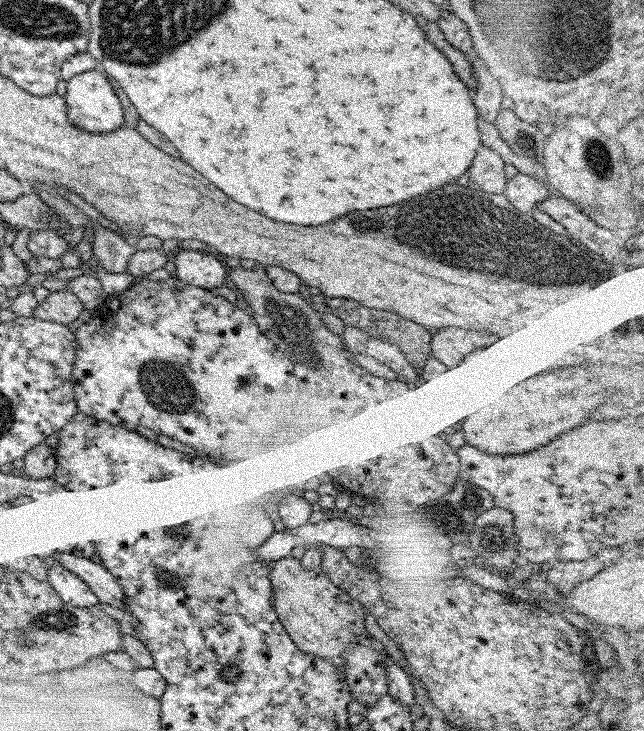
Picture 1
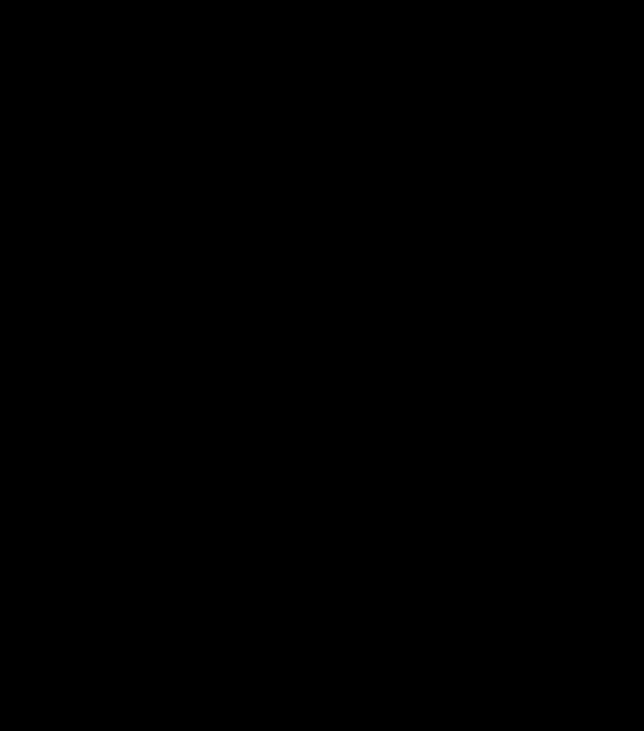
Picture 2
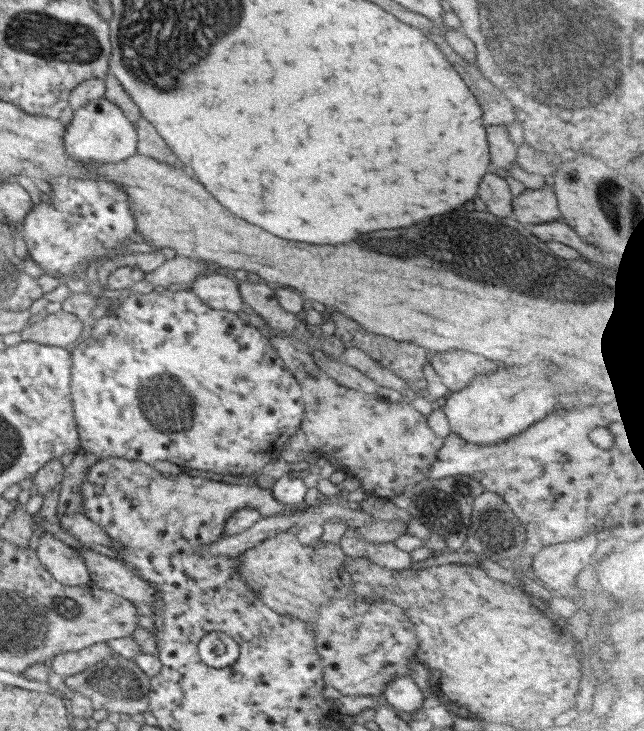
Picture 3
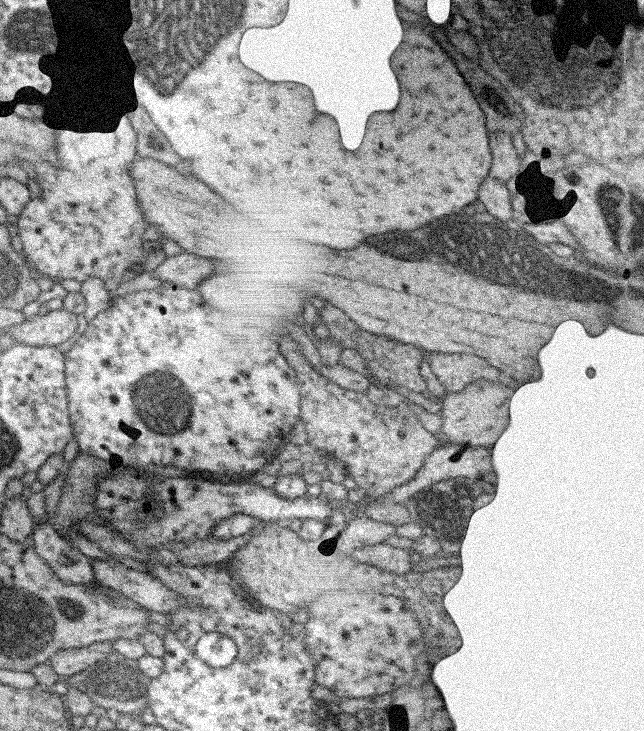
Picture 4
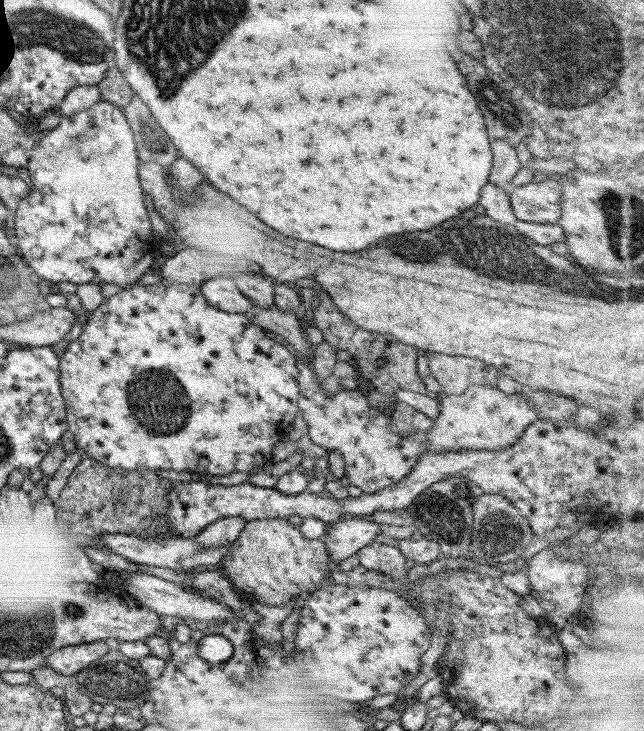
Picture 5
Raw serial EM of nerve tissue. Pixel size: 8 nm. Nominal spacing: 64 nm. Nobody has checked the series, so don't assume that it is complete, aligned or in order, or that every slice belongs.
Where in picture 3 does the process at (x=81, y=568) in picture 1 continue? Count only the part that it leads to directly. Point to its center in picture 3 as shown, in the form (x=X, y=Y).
(x=107, y=574)

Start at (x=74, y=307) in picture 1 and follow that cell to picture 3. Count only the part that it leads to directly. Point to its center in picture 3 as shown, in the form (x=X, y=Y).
(x=60, y=328)

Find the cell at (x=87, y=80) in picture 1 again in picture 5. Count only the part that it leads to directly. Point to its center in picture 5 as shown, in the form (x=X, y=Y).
(x=85, y=221)

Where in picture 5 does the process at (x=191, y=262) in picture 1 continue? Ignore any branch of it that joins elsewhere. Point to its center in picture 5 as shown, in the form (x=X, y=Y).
(x=221, y=293)

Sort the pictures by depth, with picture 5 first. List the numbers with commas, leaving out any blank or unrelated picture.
5, 4, 3, 1

